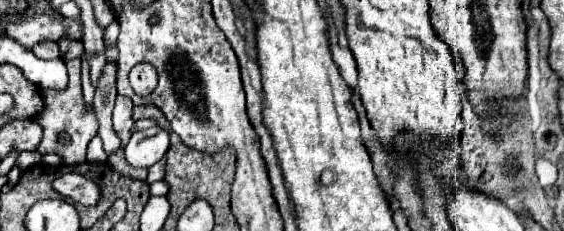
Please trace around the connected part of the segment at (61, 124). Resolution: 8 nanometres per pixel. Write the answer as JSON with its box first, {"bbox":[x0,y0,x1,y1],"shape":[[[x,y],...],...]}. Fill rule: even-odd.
{"bbox":[34,58,98,166],"shape":[[[80,58],[66,60],[66,64],[68,64],[68,74],[70,74],[68,88],[62,90],[62,92],[42,90],[46,110],[42,114],[38,114],[34,120],[44,128],[44,136],[42,136],[42,142],[38,146],[38,152],[40,154],[48,154],[48,152],[60,154],[64,164],[74,166],[74,164],[84,164],[86,162],[86,146],[88,146],[90,138],[96,134],[96,130],[98,130],[98,120],[96,120],[94,112],[86,112],[86,106],[84,106],[82,86],[80,86]],[[58,132],[68,132],[70,134],[70,142],[68,144],[60,144],[58,138],[56,138]]]}

